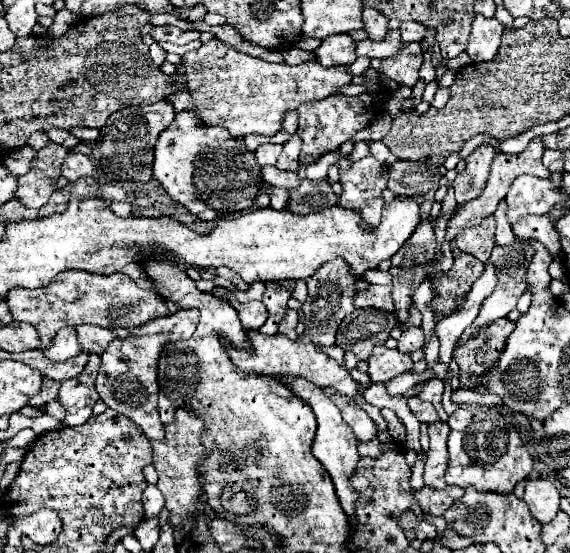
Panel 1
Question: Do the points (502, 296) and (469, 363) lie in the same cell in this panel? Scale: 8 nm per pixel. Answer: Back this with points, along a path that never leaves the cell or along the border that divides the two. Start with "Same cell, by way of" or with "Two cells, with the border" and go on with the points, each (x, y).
Two cells, with the border (457, 345), (464, 344), (464, 342), (467, 342), (475, 335), (477, 327), (485, 326), (494, 320), (507, 317)

